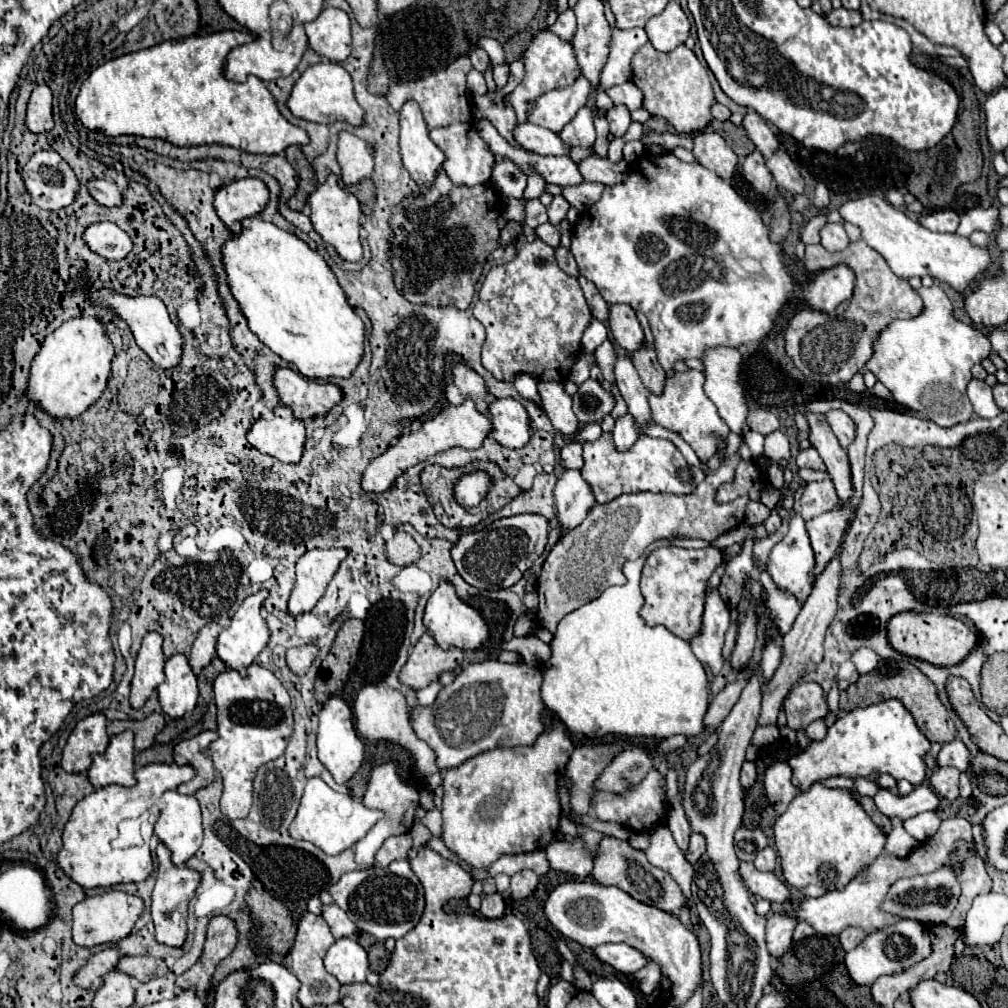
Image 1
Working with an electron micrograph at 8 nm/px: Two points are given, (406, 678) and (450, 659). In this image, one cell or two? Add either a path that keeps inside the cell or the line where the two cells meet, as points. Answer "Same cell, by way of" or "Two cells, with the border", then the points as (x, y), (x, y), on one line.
Same cell, by way of (428, 670)

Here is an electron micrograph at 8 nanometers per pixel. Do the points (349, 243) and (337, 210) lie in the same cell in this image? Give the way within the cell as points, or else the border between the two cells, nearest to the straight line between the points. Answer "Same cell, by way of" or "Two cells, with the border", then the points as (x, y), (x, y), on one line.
Same cell, by way of (336, 228)

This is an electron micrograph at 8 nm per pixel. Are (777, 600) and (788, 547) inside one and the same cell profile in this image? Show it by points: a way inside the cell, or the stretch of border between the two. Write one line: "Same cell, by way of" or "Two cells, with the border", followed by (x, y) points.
Two cells, with the border (764, 567), (770, 574), (772, 581), (778, 586), (778, 589), (795, 595), (801, 604)

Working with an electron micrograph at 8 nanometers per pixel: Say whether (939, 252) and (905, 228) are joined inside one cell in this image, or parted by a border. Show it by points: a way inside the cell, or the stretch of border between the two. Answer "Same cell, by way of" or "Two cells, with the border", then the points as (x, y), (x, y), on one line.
Same cell, by way of (920, 248)

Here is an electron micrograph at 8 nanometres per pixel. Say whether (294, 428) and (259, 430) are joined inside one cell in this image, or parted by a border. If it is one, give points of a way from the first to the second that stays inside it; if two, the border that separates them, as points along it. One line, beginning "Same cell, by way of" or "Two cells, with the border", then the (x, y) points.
Same cell, by way of (276, 435)

